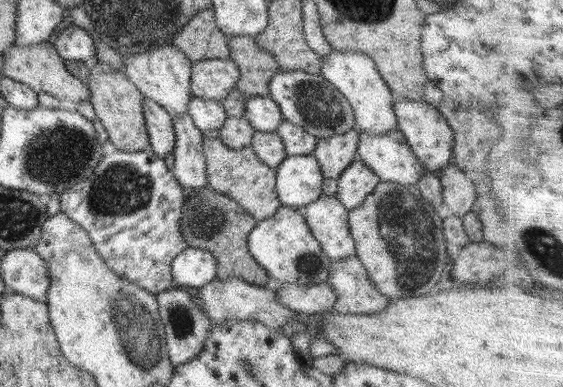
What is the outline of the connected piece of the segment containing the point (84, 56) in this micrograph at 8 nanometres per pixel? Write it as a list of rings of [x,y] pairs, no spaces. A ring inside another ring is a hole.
[[[65,23],[58,31],[53,44],[61,59],[93,62],[95,44],[87,31],[76,25]]]

